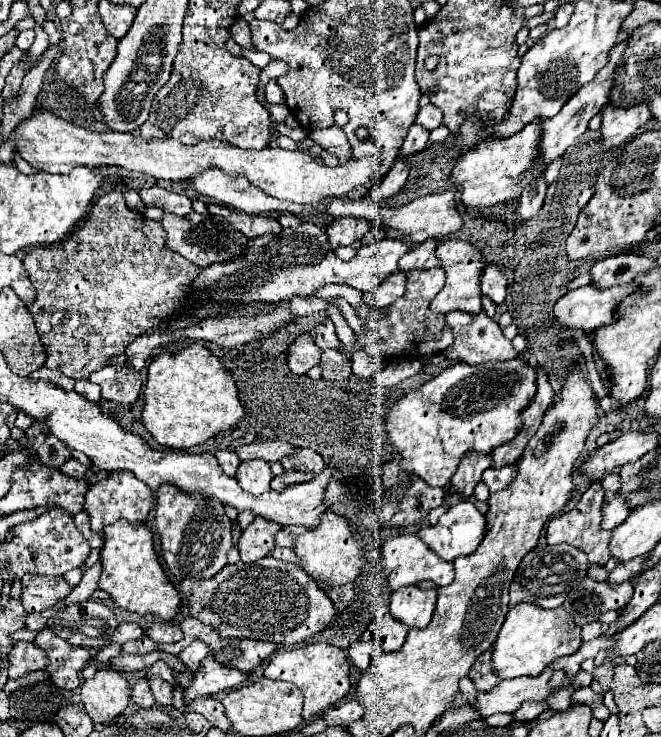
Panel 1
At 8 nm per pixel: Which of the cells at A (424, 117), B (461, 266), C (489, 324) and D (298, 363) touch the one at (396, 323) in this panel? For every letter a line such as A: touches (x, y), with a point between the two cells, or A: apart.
A: apart
B: touches (438, 293)
C: touches (450, 332)
D: apart

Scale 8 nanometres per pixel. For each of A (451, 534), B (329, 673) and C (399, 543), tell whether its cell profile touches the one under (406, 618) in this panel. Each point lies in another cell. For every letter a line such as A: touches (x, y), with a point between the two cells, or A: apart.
A: apart
B: apart
C: touches (406, 585)

